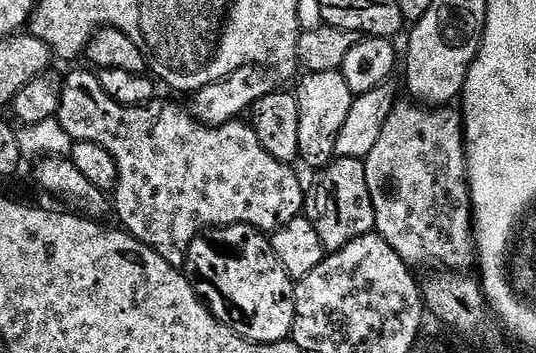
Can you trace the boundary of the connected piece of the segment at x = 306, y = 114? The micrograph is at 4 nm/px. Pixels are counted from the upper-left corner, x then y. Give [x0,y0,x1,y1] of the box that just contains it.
[294,70,353,169]

